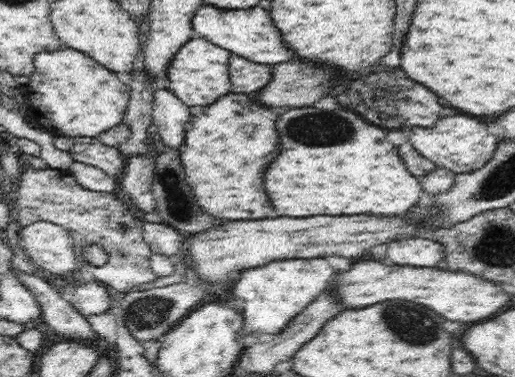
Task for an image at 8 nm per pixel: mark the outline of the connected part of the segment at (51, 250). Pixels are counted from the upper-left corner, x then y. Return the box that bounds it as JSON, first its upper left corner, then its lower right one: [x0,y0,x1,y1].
[21,221,76,274]

